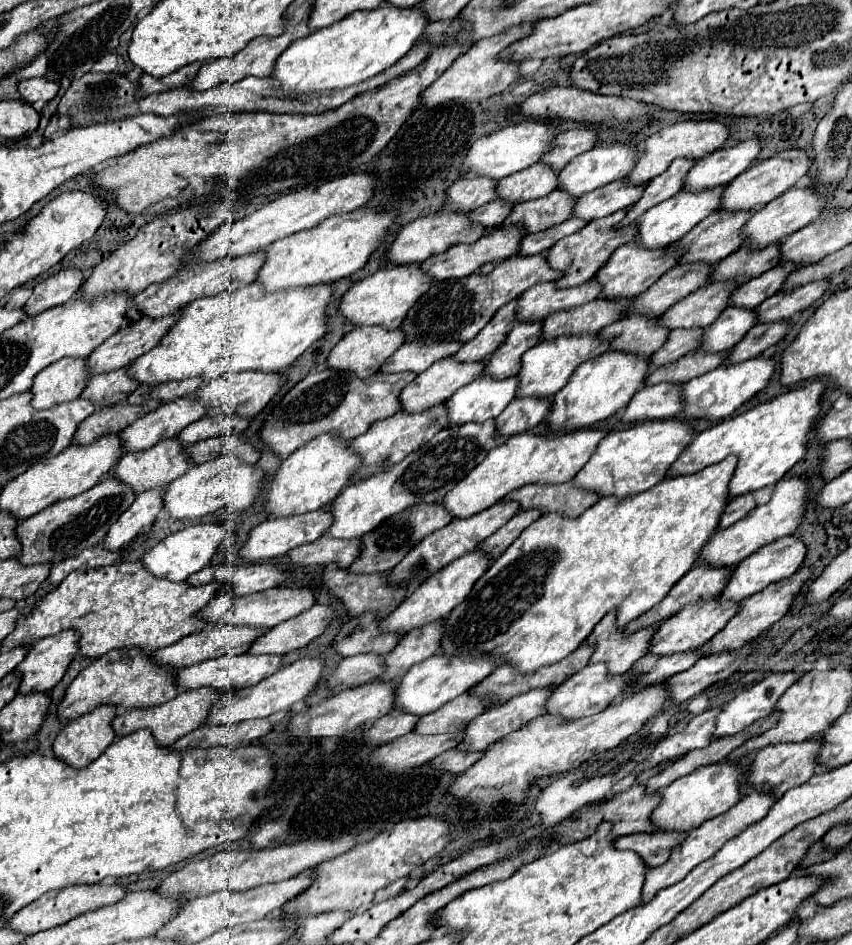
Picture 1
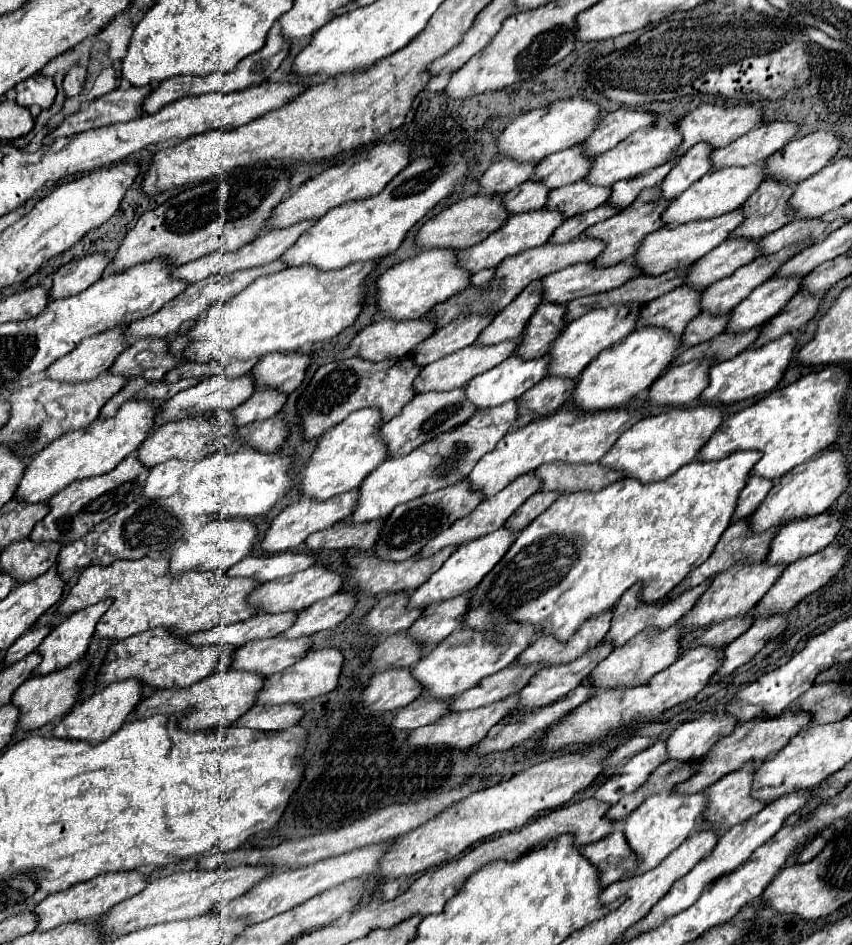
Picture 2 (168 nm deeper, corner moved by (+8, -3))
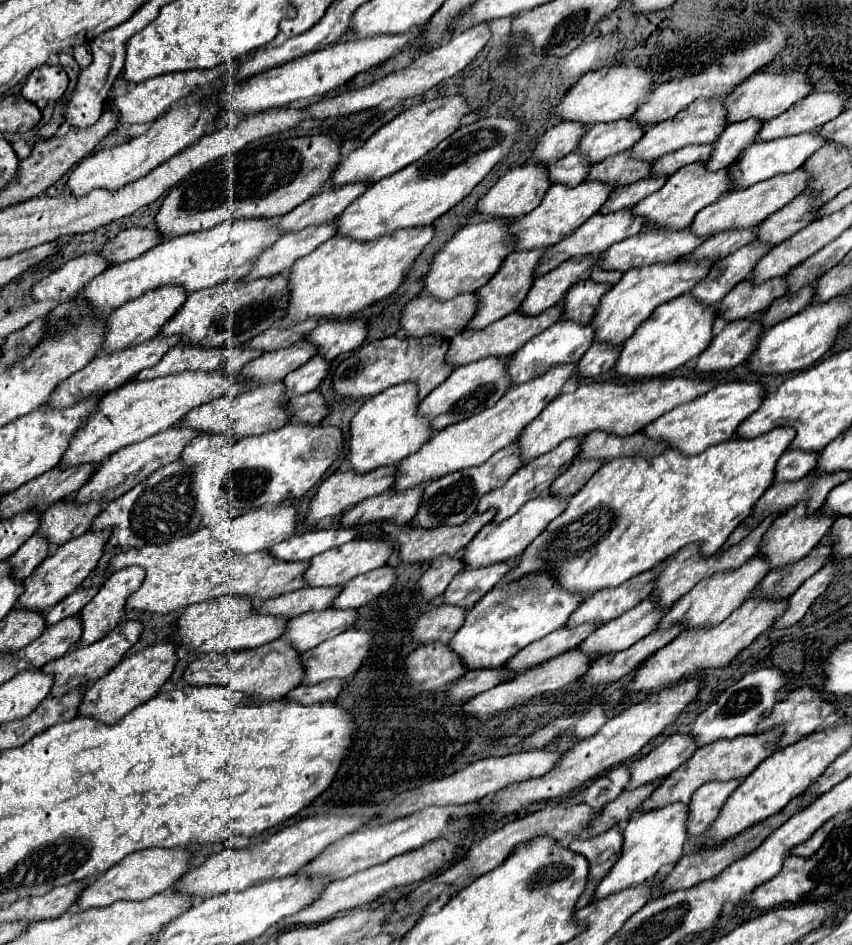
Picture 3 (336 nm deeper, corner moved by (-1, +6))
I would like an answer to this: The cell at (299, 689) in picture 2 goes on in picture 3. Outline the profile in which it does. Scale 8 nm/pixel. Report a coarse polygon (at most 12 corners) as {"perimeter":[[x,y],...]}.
{"perimeter":[[350,628],[300,656],[302,684],[350,678],[372,634]]}

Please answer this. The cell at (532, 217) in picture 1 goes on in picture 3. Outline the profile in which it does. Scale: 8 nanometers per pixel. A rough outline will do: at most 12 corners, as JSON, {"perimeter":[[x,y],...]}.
{"perimeter":[[620,152],[592,164],[586,180],[618,188],[650,174],[650,162]]}

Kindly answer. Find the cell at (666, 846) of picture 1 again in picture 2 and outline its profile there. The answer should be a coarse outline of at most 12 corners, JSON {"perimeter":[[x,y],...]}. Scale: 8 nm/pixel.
{"perimeter":[[621,829],[579,851],[597,867],[601,887],[637,863]]}

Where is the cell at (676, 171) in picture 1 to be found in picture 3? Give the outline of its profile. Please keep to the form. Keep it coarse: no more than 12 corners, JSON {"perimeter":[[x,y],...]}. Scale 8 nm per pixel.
{"perimeter":[[758,120],[728,124],[714,142],[708,170],[728,168],[754,142]]}

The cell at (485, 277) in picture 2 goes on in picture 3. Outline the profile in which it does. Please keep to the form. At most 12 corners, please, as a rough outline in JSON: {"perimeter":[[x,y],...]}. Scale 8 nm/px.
{"perimeter":[[542,250],[512,252],[476,290],[464,330],[482,330],[518,310]]}

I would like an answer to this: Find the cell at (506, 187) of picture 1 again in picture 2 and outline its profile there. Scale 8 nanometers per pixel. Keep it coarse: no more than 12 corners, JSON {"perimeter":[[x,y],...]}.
{"perimeter":[[583,145],[547,155],[533,181],[549,189],[581,181],[593,157]]}

